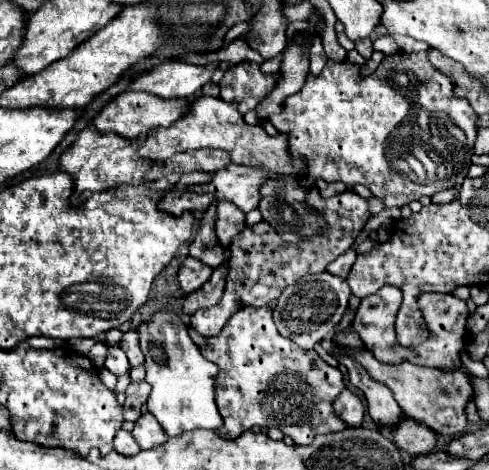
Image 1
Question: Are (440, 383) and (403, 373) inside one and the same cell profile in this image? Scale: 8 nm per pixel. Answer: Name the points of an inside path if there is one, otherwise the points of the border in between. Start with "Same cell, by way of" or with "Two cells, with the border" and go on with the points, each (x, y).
Same cell, by way of (413, 384)

